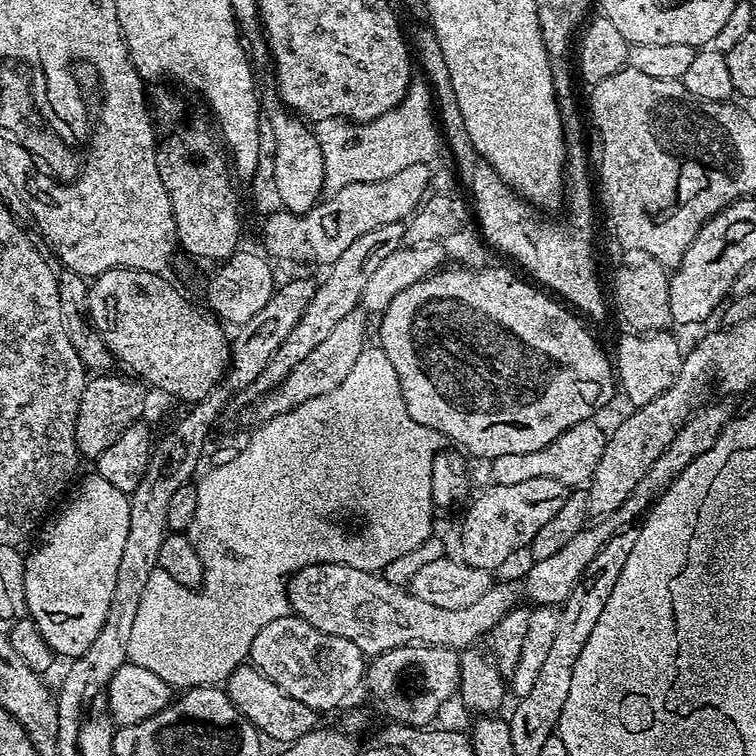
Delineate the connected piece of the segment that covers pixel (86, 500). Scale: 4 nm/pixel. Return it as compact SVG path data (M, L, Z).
M89 474L80 485L78 484L75 485L75 488L77 487L76 493L73 494L68 509L53 522L48 537L32 553L27 553L24 561L24 589L26 590L26 606L30 618L38 626L38 630L42 632L42 638L46 638L46 642L52 647L53 653L57 657L68 656L67 658L75 658L86 654L86 650L90 650L90 642L94 642L98 630L102 630L102 622L106 622L106 609L110 607L110 598L114 595L114 578L118 574L118 565L122 558L122 549L126 543L126 534L130 530L129 493L118 490L111 482L106 482L106 478L95 474Z

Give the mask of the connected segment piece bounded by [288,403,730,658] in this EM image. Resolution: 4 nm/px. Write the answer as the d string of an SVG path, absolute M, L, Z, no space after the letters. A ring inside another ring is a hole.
M706 404L697 407L688 417L688 421L678 430L674 442L670 442L654 466L650 466L642 482L634 486L630 498L622 502L617 512L589 523L578 534L574 534L574 538L570 538L570 542L566 542L558 554L532 560L524 576L524 584L520 580L504 580L501 584L500 581L494 582L486 594L470 602L470 606L462 606L462 610L446 610L443 606L434 606L412 595L407 587L386 582L382 574L354 570L354 566L341 564L315 564L298 570L288 579L289 609L310 622L310 626L322 630L322 634L350 638L350 642L354 642L354 646L358 646L365 657L371 658L411 644L463 650L483 641L494 630L494 626L498 626L498 622L510 614L512 608L523 605L525 601L533 600L528 602L536 606L559 606L564 603L582 570L586 570L590 558L598 554L600 547L615 532L635 525L652 507L660 493L674 483L678 474L682 474L682 470L686 470L694 458L706 454L706 450L714 446L718 434L728 425L730 411L724 404Z

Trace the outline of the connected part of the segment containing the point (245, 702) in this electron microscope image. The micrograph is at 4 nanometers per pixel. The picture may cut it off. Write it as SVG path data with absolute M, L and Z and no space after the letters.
M245 662L230 673L226 691L230 702L234 702L236 709L253 724L261 737L268 739L269 736L272 740L291 742L317 727L318 713L314 709L298 702L298 698L290 698L290 694L278 690L278 686L274 686L274 682L253 668L251 663Z

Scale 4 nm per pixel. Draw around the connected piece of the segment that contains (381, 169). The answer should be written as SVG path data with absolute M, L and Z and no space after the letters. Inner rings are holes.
M416 78L408 85L408 93L394 106L373 120L349 122L338 120L315 121L316 141L322 150L324 186L329 193L342 190L350 182L378 182L406 170L406 166L428 164L442 148L438 120L433 112L434 97L423 79Z

